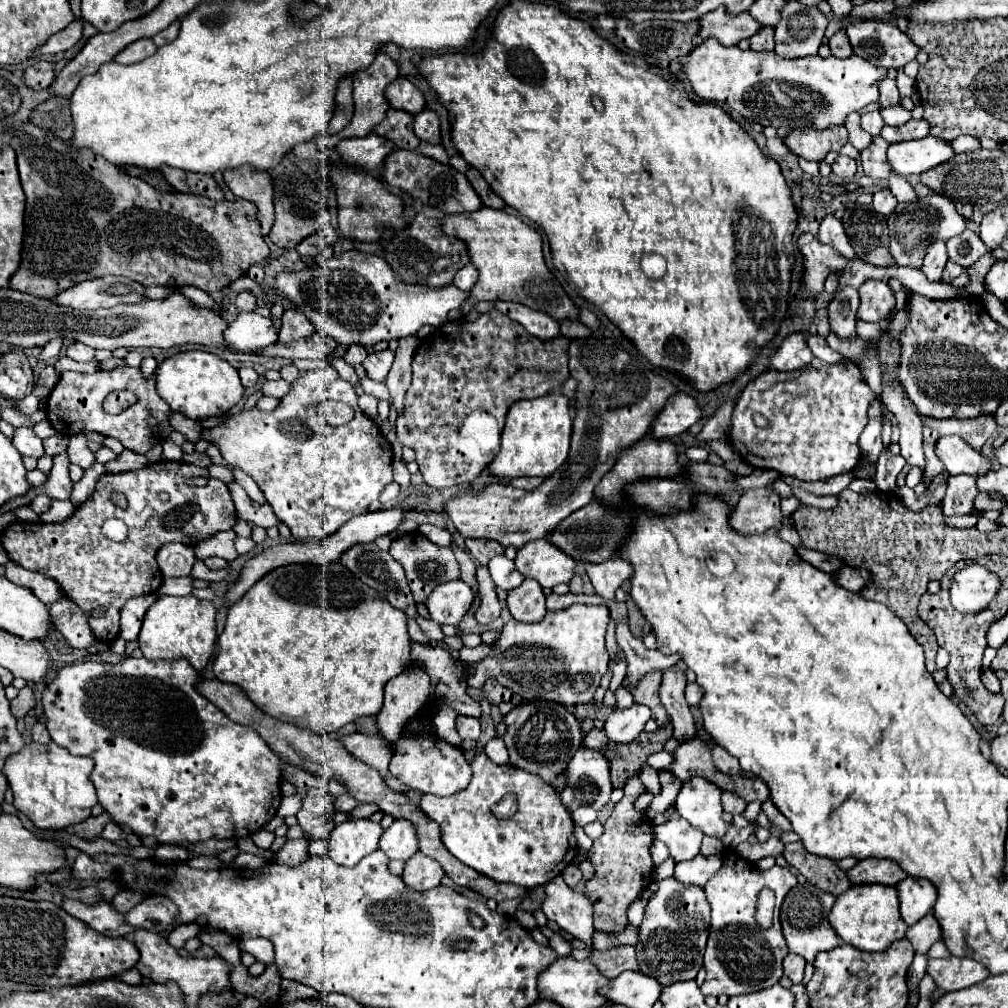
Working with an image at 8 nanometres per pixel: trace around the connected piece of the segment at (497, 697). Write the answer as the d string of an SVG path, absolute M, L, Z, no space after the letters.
M499 683L485 685L483 693L485 693L485 699L489 699L493 705L507 703L507 701L511 701L511 703L519 703L519 697L517 697L517 695L513 695L513 691L509 691L507 687L503 689Z

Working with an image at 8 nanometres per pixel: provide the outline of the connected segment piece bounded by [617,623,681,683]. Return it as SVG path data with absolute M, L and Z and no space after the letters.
M625 623L617 625L617 645L625 653L627 659L627 677L631 683L641 679L645 671L651 669L667 669L669 665L675 665L681 655L661 655L657 649L647 649L641 639L637 639Z

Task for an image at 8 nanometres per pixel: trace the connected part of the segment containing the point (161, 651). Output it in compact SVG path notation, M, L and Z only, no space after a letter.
M193 595L187 597L159 597L145 613L141 633L137 637L139 649L145 659L187 659L201 671L215 653L215 607L211 601L201 601Z

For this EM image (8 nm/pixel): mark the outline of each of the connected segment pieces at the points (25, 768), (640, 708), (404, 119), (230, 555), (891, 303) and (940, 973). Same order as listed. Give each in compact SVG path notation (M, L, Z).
M29 743L17 755L11 755L3 767L15 795L13 805L39 829L63 829L91 817L91 809L97 803L95 787L89 779L91 771L93 761L89 757L75 757L55 743Z
M635 703L629 709L615 709L605 721L607 737L615 743L633 741L639 737L639 733L643 731L649 719L651 719L651 711L645 705Z
M389 109L387 117L375 127L375 133L393 141L397 149L417 149L421 143L413 135L413 115L399 109Z
M235 531L217 533L217 535L197 543L195 545L195 555L197 555L197 559L207 559L207 557L215 555L215 557L223 557L227 561L233 561L233 559L237 559L233 539L235 539Z
M867 279L859 287L859 319L869 321L869 323L881 323L889 311L895 307L895 295L887 281L877 281L877 279Z
M929 959L927 973L933 977L937 989L959 991L989 977L989 971L975 959Z

